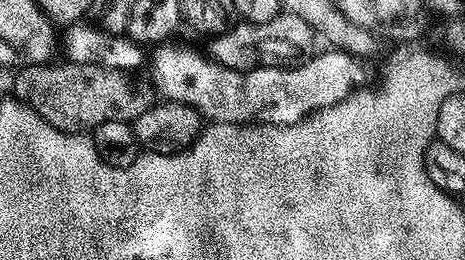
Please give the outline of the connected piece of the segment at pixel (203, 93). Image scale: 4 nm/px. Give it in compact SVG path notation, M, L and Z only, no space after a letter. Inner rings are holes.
M158 44L153 47L154 55L149 55L148 66L150 62L150 75L148 75L149 81L152 83L153 89L157 91L159 95L167 102L179 102L185 106L190 106L198 115L203 119L209 120L211 123L227 122L228 124L236 124L237 126L245 126L247 124L261 124L263 126L291 126L311 114L316 113L318 110L331 106L332 104L339 102L340 100L347 98L351 92L359 85L358 82L362 78L362 66L363 63L357 58L353 58L351 54L345 54L343 50L335 50L333 48L323 49L321 52L315 53L308 59L307 62L302 63L301 66L293 68L283 68L280 66L258 66L254 70L230 70L227 66L221 66L219 62L214 61L213 58L202 54L198 50L193 50L190 46L170 46L171 44Z

